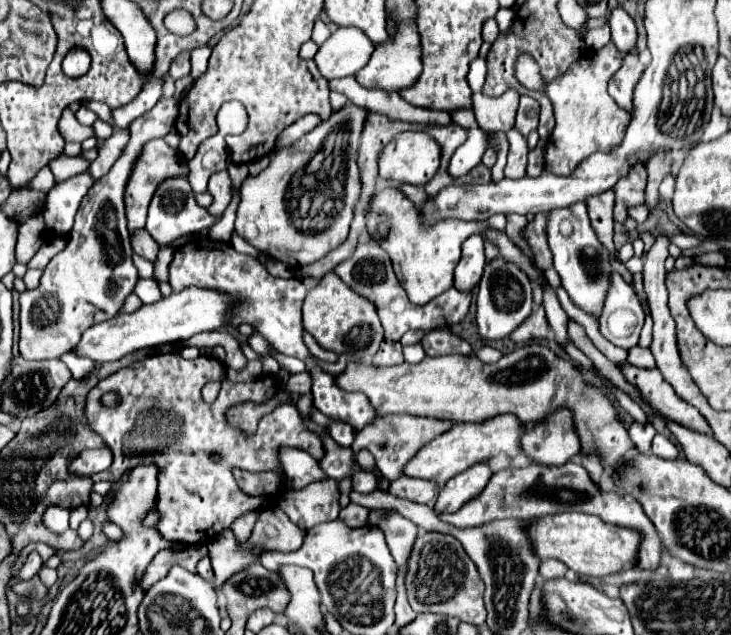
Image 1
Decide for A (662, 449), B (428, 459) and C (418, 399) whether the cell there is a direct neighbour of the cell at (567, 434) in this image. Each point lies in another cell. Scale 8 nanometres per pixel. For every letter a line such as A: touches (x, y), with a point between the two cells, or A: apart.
A: apart
B: touches (520, 439)
C: touches (573, 419)

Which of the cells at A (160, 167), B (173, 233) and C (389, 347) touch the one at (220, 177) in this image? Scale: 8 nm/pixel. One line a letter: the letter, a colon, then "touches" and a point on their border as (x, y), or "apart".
A: apart
B: touches (212, 213)
C: apart

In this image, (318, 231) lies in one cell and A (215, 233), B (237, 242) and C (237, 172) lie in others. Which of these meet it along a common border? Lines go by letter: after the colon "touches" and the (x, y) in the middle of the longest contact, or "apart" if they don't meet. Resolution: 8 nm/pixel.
A: touches (236, 210)
B: touches (247, 242)
C: touches (242, 183)

